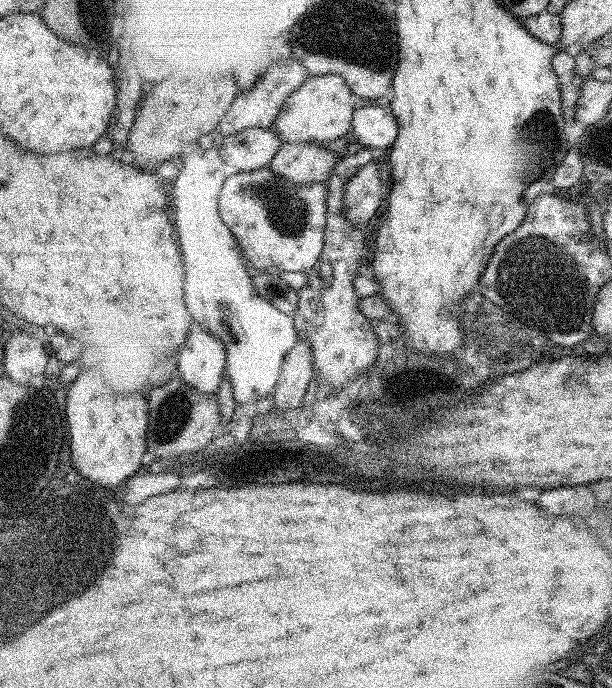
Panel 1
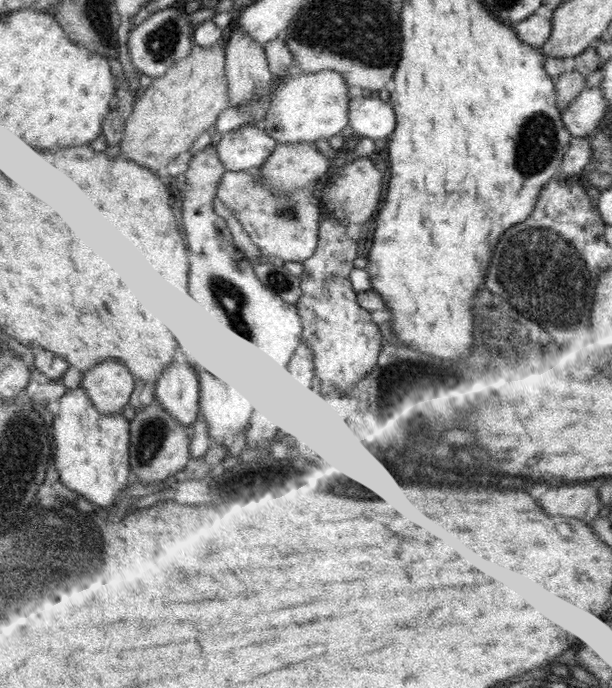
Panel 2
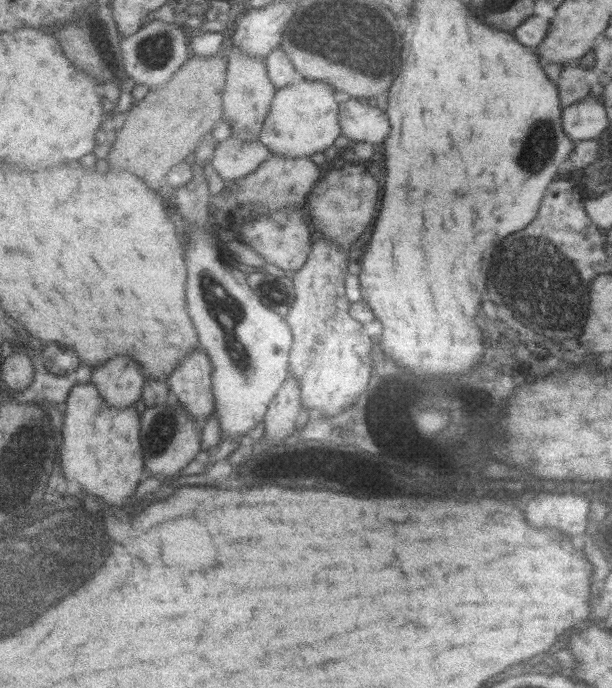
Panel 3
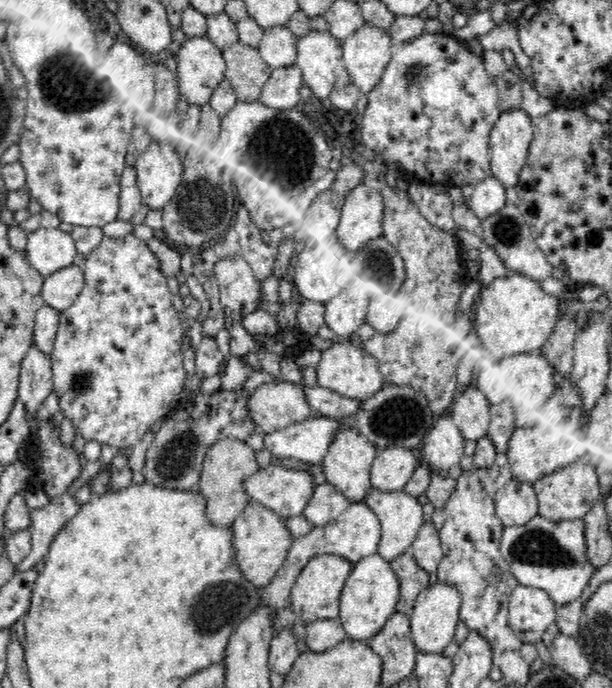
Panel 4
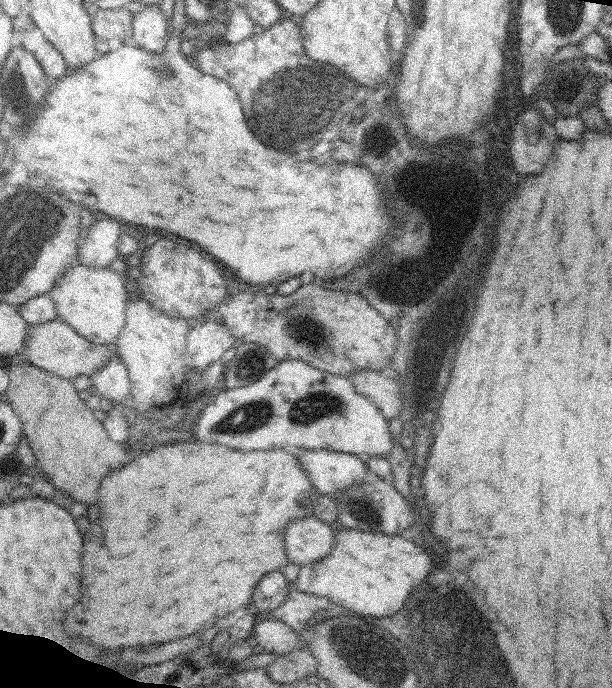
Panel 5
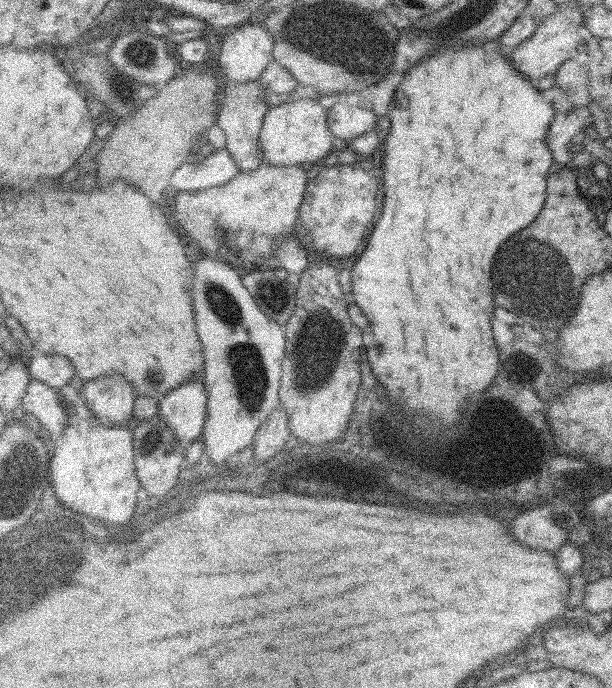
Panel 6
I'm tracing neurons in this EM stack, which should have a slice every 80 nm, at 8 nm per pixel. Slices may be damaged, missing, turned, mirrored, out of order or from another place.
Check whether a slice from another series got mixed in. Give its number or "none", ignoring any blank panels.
4

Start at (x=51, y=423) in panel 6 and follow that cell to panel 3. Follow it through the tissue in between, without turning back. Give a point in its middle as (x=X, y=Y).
(x=55, y=389)

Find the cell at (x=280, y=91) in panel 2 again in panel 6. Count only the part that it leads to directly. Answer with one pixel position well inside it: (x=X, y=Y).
(x=297, y=134)

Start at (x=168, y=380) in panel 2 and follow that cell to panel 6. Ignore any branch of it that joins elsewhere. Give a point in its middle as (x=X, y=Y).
(x=185, y=409)

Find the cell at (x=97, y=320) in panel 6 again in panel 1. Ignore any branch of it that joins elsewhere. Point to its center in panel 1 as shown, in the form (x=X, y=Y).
(x=76, y=241)

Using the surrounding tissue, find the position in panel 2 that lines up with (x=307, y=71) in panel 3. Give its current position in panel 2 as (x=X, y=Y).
(x=307, y=66)

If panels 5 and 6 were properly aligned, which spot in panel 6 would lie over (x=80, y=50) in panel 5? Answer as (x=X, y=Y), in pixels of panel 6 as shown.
(x=542, y=58)

